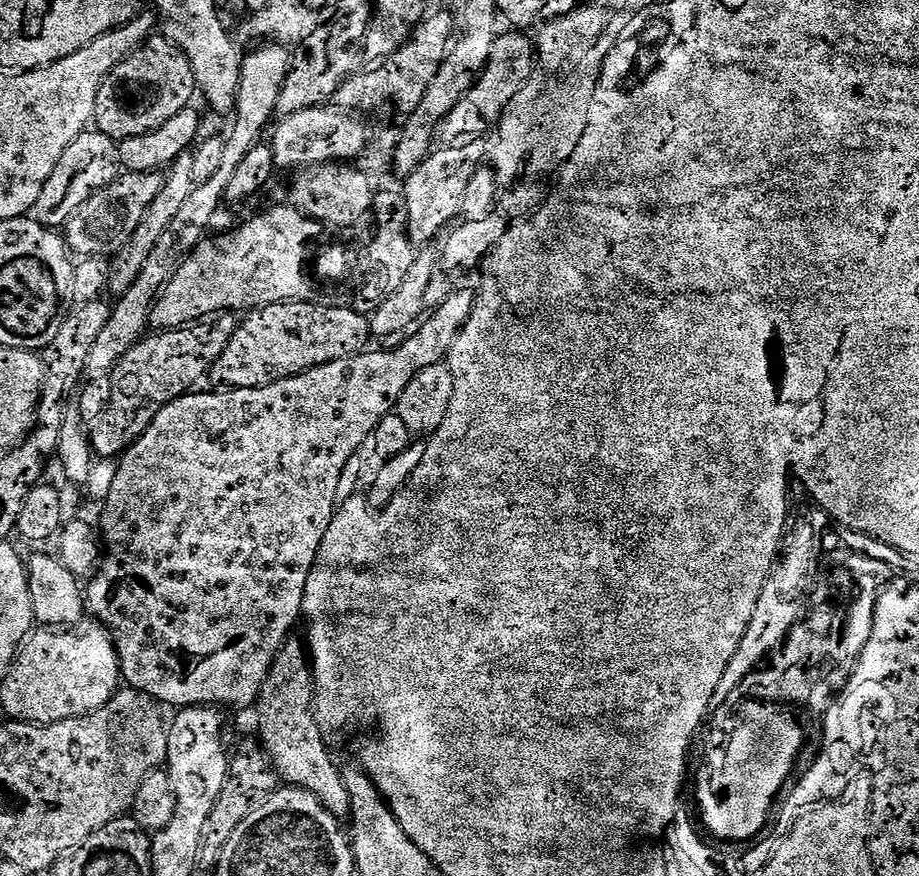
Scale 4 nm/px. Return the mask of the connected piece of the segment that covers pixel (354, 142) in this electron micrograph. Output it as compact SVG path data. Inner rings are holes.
M335 104L316 105L303 108L290 116L283 117L275 123L273 149L278 160L284 164L313 168L327 162L352 162L363 153L366 142L366 129L371 123L358 114L340 109Z

